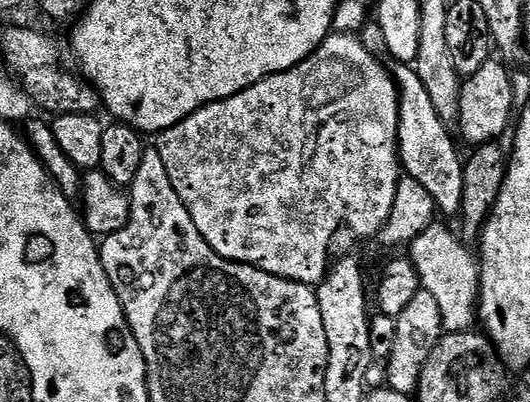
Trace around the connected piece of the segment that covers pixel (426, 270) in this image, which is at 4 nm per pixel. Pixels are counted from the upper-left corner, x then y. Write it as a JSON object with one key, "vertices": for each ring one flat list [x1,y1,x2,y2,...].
{"vertices":[[431,224,424,232,416,235,413,242,408,246,408,257,416,268,416,272,422,281,422,289,432,292,436,304,440,308,442,317,442,329,447,334,465,334,475,325,476,311,478,309,478,271,480,269,479,259,476,257,469,245,457,233,454,234,446,226]]}

